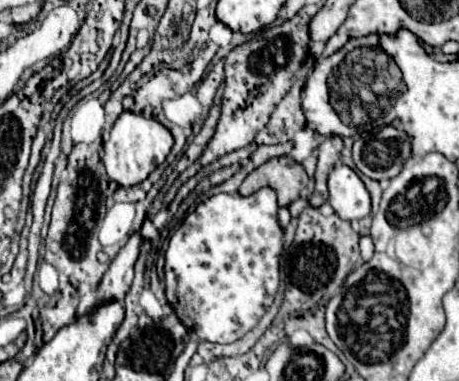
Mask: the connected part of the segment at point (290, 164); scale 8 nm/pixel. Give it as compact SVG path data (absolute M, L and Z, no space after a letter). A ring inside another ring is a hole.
M274 157L256 167L240 185L242 195L252 195L260 187L272 187L278 193L278 205L290 205L306 187L308 175L292 157Z

